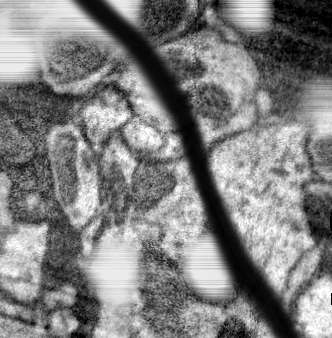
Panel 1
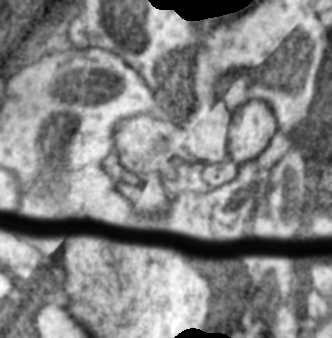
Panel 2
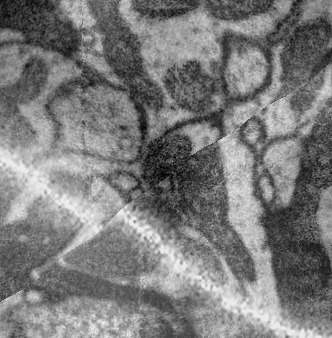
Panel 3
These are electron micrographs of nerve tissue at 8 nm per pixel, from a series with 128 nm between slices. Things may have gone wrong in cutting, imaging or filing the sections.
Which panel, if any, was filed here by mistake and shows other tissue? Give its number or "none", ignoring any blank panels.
none

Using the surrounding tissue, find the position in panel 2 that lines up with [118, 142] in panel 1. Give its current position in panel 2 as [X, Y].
[235, 184]

